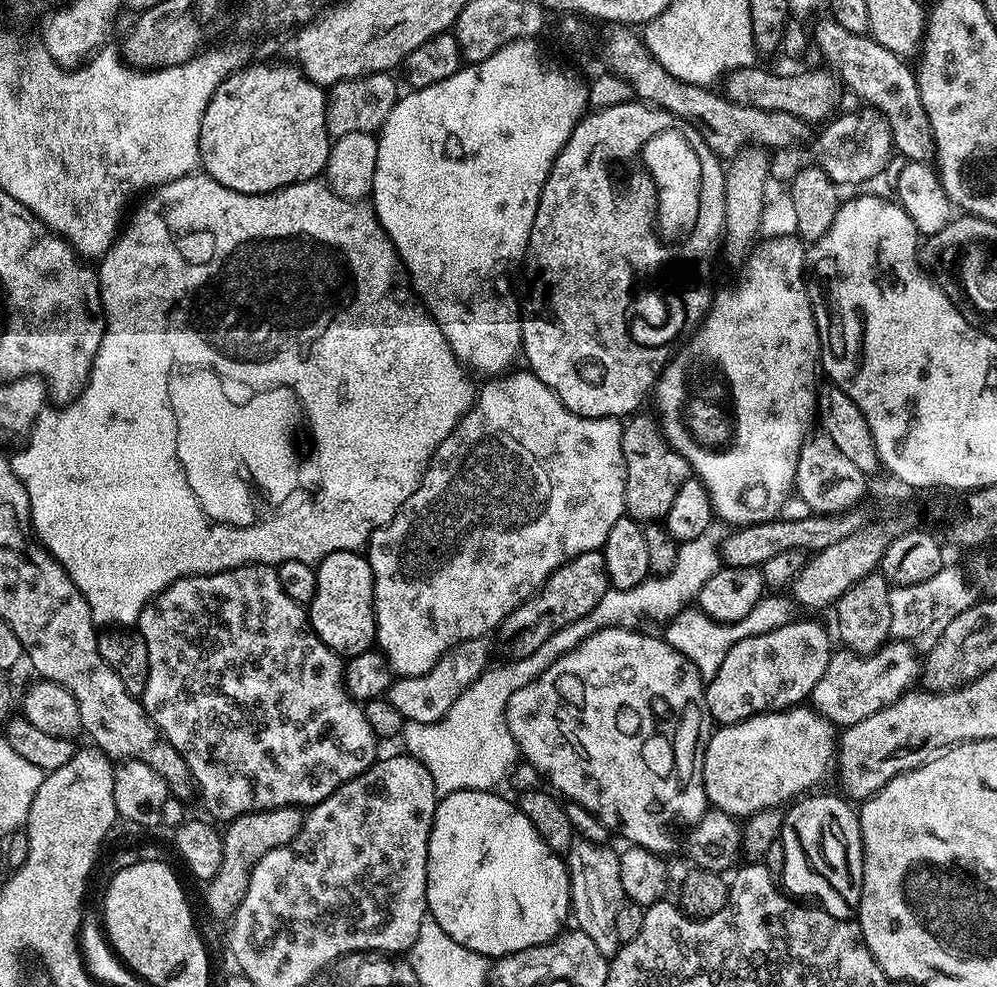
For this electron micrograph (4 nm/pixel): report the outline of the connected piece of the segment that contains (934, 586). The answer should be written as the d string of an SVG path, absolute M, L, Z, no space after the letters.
M945 566L934 574L934 578L926 578L926 582L918 582L914 586L896 586L888 593L890 602L890 630L897 641L911 644L917 653L927 654L940 641L946 626L969 608L974 602L973 585L956 568Z

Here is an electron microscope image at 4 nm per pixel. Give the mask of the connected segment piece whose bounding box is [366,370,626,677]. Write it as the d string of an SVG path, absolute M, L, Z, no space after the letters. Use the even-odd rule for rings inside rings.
M517 370L509 371L507 374L497 375L489 382L485 388L479 389L476 397L476 403L472 405L464 417L460 419L456 429L452 431L446 438L446 442L442 442L442 446L438 446L438 450L432 456L432 461L428 463L428 468L424 472L422 482L418 486L418 490L414 490L414 494L410 494L410 498L406 498L406 502L398 510L398 514L394 514L394 518L386 526L382 526L378 530L372 532L372 537L368 539L366 545L366 555L368 557L368 565L372 567L372 577L374 578L374 602L376 603L376 644L379 651L383 653L388 661L388 666L397 677L402 676L421 676L426 674L436 665L440 657L445 652L449 652L455 644L461 644L464 640L479 640L487 637L487 632L495 633L499 629L507 616L515 610L523 600L529 600L533 592L540 591L540 587L547 582L548 577L553 572L557 572L560 567L568 560L573 560L576 556L581 556L587 552L594 552L603 549L606 538L610 534L610 529L613 528L614 522L618 522L620 516L625 515L624 511L624 491L626 490L626 462L622 458L622 424L619 419L607 416L606 418L586 418L574 414L561 400L548 389L545 384L531 370L523 370L524 372L516 372Z

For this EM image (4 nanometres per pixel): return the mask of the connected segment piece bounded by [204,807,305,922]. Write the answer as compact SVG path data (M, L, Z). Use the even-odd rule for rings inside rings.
M299 807L267 808L261 812L247 812L236 817L223 829L222 866L218 866L218 874L207 881L204 892L204 904L212 916L224 922L231 921L238 910L242 898L246 898L246 890L250 886L250 874L270 850L281 848L290 843L302 830L305 813Z

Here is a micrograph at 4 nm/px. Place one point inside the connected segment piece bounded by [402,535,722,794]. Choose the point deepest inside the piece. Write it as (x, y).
(471, 746)

